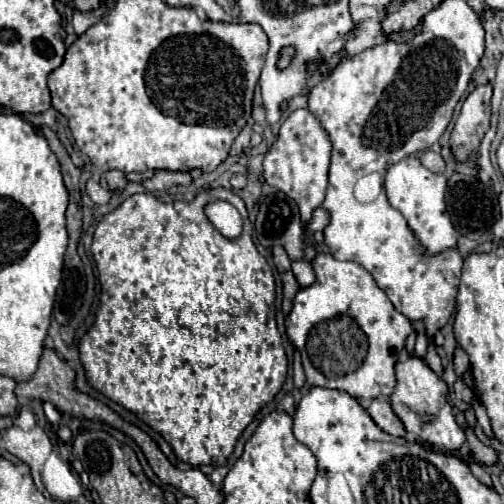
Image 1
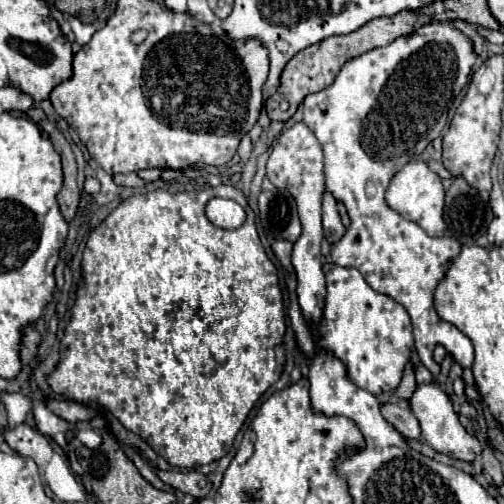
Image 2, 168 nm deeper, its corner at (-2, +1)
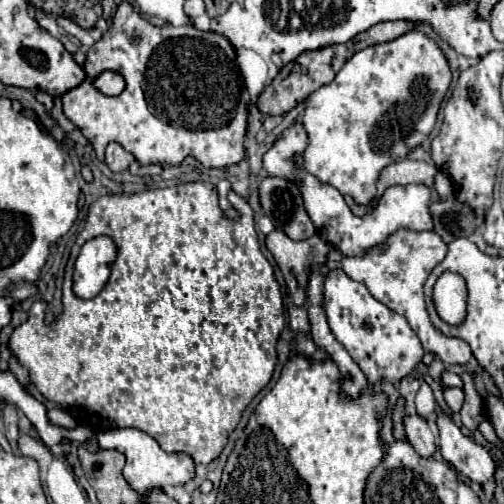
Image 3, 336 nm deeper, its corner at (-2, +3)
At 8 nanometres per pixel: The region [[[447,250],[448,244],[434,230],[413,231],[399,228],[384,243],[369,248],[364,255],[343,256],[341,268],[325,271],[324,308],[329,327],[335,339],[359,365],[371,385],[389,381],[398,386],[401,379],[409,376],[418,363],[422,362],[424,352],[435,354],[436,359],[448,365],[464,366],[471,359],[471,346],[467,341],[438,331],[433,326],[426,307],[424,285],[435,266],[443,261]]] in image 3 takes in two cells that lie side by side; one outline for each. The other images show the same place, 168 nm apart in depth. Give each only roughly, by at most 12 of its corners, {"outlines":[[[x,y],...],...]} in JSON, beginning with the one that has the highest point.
{"outlines":[[[399,228],[341,268],[406,317],[424,352],[466,365],[438,331],[424,285],[446,256],[434,230]],[[342,268],[324,273],[335,339],[371,385],[422,362],[406,317]]]}

